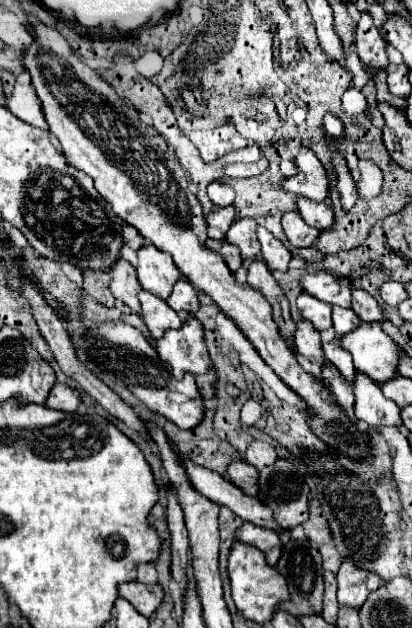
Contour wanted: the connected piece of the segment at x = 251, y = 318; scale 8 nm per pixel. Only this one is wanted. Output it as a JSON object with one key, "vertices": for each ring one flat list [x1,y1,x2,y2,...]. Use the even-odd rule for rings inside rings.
{"vertices":[[38,20,30,22,36,36,34,44,24,56,24,66,30,72,36,94,42,102,48,130,58,138,66,160,92,176,96,190,112,206,112,210,122,220,132,224,158,250,168,252,174,258,178,270,188,276,194,286,206,292,214,304,238,324,262,360,310,406,310,426,326,444,340,448,340,452,352,458,368,456,368,436,354,430,350,418,346,418,344,412,332,408,332,404,326,404,318,396,324,384,304,372,294,352,288,348,288,344,284,344,284,340,280,340,276,322,272,320,270,304,254,288,238,284,224,260,220,260,216,252,204,248,208,236,202,206,188,190,186,172,178,164,168,144,156,134,152,126,140,122,138,112,128,106,108,82,104,82,94,70,80,62,58,30,48,28]]}

